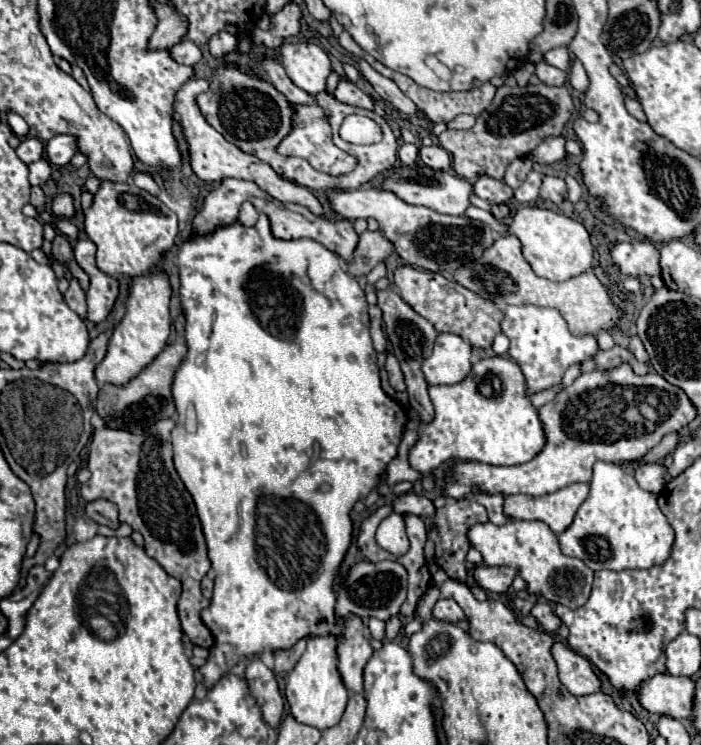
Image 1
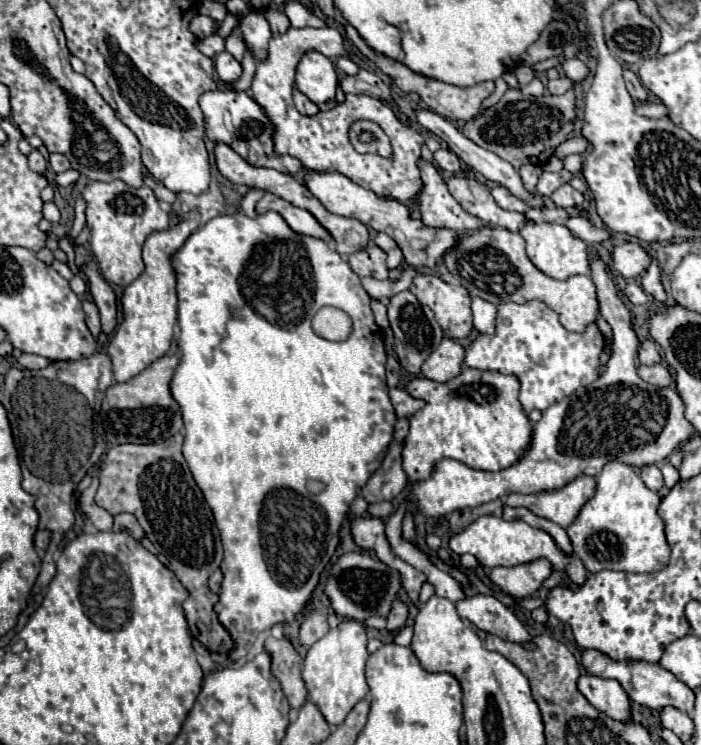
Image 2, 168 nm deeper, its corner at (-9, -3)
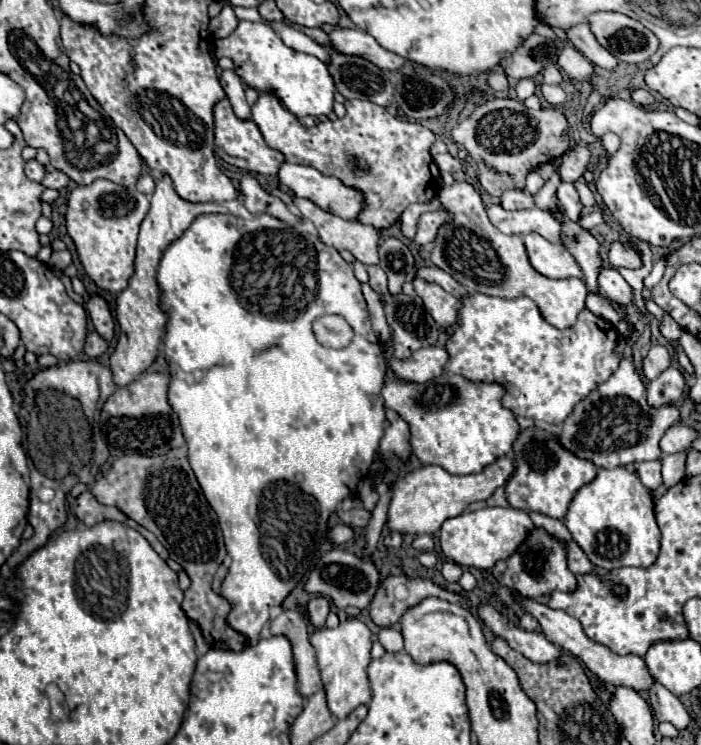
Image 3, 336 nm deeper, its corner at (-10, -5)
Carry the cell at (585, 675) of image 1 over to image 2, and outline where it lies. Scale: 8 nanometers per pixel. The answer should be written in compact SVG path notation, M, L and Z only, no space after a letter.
M580 675L578 691L602 713L612 719L628 719L630 717L630 699L626 691L622 691L616 679L600 679L596 675Z

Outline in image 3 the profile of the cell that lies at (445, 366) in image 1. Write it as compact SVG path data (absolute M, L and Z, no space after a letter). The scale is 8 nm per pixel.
M425 347L415 351L409 359L387 359L389 369L407 383L423 383L439 377L447 363L447 351L443 347Z

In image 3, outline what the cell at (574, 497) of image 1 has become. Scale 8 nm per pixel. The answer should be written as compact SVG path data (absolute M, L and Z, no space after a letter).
M533 425L529 429L521 429L513 443L513 461L515 471L505 483L507 503L515 509L537 511L555 519L565 517L573 495L597 475L597 467L589 459L573 455L559 443L559 433L553 427Z

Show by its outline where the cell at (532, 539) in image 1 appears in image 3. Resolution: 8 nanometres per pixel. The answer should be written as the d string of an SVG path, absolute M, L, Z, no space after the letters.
M485 507L479 511L465 511L443 523L439 541L443 553L463 567L491 569L497 561L507 559L523 543L523 537L533 529L529 513L513 507Z

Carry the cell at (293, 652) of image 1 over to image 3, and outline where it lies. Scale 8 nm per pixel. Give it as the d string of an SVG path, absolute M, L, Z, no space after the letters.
M313 597L309 601L307 611L309 611L309 619L311 619L311 623L315 627L323 627L325 625L325 619L329 615L329 607L331 607L331 603L329 603L327 597Z

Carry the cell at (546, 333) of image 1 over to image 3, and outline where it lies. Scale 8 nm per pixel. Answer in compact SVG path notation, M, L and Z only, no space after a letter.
M467 293L459 301L461 309L457 327L445 343L445 349L449 353L445 371L461 375L469 381L499 383L501 387L505 387L503 407L507 407L513 415L563 425L563 421L571 415L573 407L581 399L585 399L593 389L605 383L615 373L619 361L623 359L623 355L615 353L615 347L619 343L617 329L611 323L603 321L601 317L593 315L589 309L583 309L577 321L561 331L543 321L537 305L529 297L503 299L485 293Z

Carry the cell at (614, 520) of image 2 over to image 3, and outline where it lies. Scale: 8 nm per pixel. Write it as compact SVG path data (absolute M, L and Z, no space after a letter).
M627 467L601 469L591 483L575 493L563 521L575 543L599 569L651 567L659 553L659 527L653 513L651 491L643 487L637 473Z

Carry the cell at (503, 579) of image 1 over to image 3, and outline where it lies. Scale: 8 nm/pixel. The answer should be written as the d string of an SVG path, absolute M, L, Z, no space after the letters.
M541 527L531 529L529 535L525 537L525 541L517 547L517 551L509 559L495 563L493 577L501 585L505 585L509 589L517 589L523 597L531 597L531 599L549 595L551 591L573 591L577 587L577 579L571 573L571 569L567 567L565 541L549 535Z

